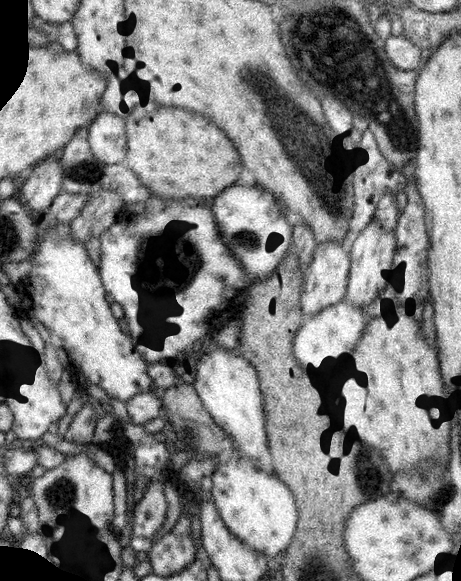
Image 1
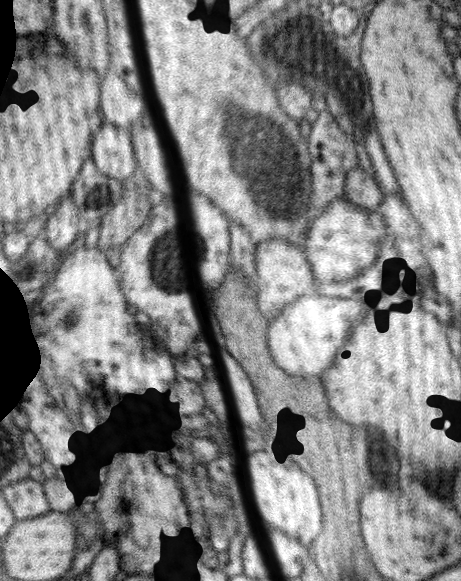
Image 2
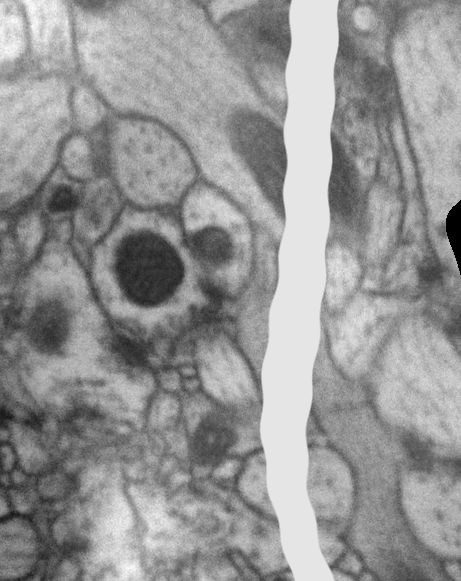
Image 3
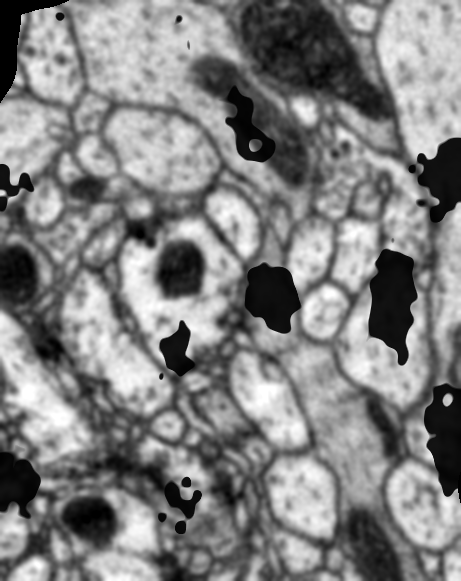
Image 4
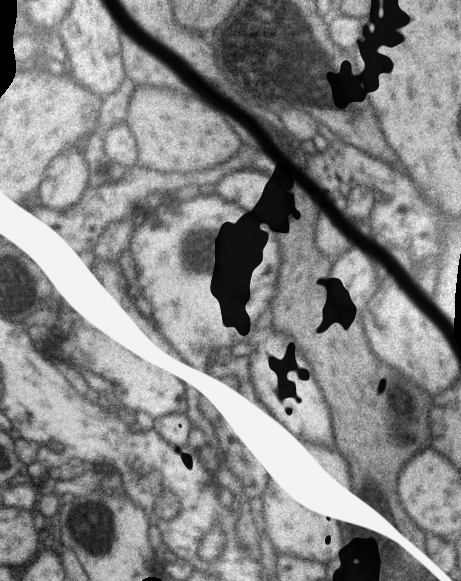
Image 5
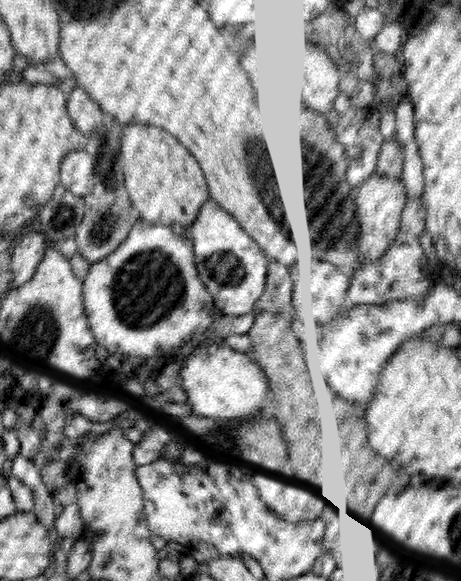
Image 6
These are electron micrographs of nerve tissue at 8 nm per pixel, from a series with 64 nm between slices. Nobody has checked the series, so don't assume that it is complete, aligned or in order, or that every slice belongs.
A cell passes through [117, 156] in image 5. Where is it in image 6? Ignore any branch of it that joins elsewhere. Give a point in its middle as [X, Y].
[77, 175]

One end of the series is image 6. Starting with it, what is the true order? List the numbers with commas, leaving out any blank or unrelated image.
6, 3, 2, 1, 4, 5

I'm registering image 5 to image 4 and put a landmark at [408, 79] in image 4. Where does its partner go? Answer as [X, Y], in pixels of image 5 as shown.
[394, 87]

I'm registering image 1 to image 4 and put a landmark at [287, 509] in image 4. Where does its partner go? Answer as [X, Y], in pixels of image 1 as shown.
[232, 520]

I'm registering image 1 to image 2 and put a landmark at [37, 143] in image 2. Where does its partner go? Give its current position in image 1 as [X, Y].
[36, 114]

